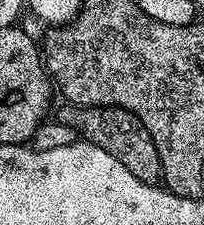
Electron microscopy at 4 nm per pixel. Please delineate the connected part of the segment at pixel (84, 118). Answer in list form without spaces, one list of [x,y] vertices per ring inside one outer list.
[[[62,104],[56,114],[60,124],[68,124],[74,129],[81,141],[96,144],[96,148],[104,148],[108,156],[120,160],[132,176],[141,182],[157,183],[162,177],[160,156],[156,152],[156,144],[152,144],[152,136],[142,126],[142,121],[122,106],[71,106]]]

